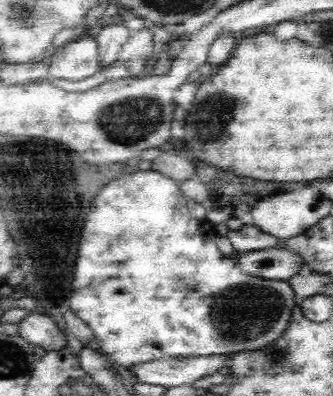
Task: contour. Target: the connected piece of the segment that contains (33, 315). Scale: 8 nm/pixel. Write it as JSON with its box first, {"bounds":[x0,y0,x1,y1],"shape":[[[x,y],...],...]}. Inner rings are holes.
{"bounds":[17,311,67,352],"shape":[[[38,311],[25,312],[25,315],[18,319],[17,335],[32,346],[42,347],[46,352],[67,346],[66,338],[53,318]]]}

